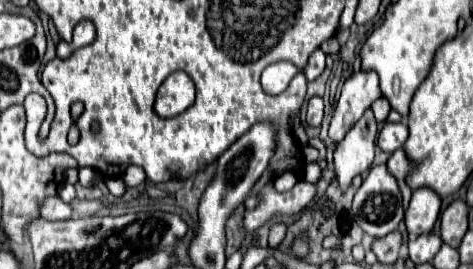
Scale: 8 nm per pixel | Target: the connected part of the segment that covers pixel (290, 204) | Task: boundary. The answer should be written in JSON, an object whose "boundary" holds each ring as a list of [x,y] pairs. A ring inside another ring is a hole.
{"boundary":[[[299,180],[289,192],[275,192],[273,186],[261,190],[261,206],[253,212],[245,212],[245,232],[253,232],[263,226],[273,214],[297,214],[301,212],[311,198],[315,196],[315,184]]]}

